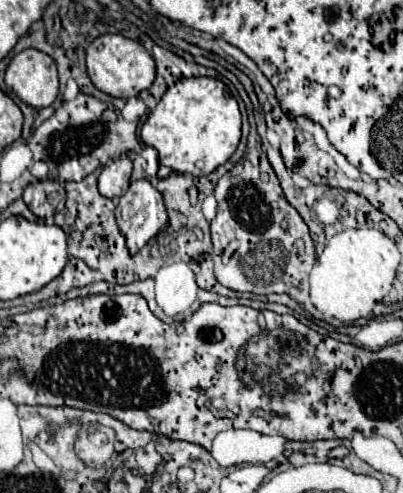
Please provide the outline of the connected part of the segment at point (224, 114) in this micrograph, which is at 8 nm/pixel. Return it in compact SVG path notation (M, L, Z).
M183 78L175 82L151 110L141 140L159 152L159 162L175 172L205 176L225 164L241 138L241 112L231 90L217 78Z

